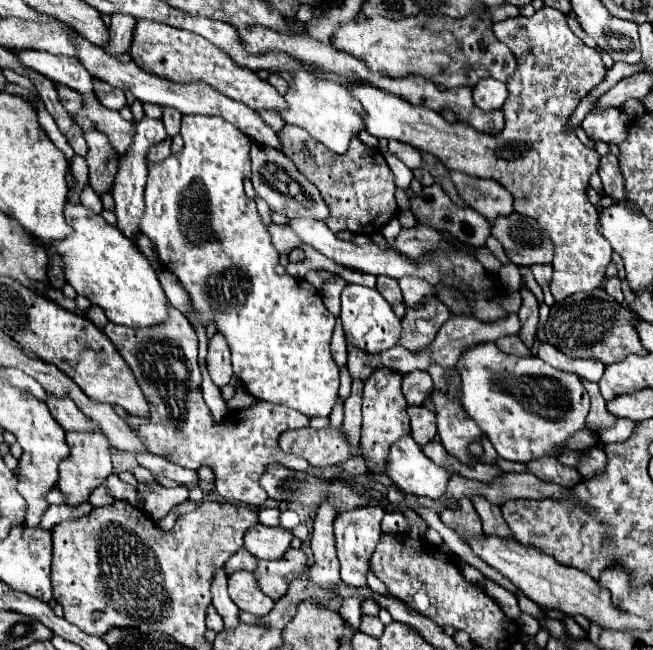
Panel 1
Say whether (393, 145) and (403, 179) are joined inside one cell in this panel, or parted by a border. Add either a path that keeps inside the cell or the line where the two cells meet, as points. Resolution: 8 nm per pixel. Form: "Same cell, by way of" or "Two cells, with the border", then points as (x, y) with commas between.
Two cells, with the border (388, 151), (391, 154), (394, 154), (394, 156), (397, 156), (406, 166), (408, 166), (408, 168), (411, 168), (413, 171)

